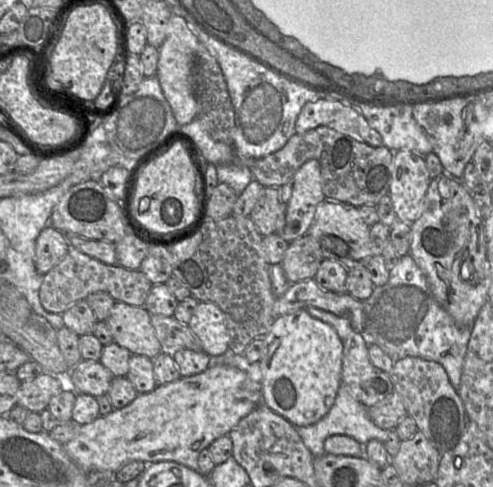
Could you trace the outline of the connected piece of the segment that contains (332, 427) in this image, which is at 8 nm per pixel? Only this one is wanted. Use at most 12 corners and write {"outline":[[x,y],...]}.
{"outline":[[341,384],[329,412],[314,424],[295,426],[316,456],[341,434],[361,444],[385,442],[367,407]]}

